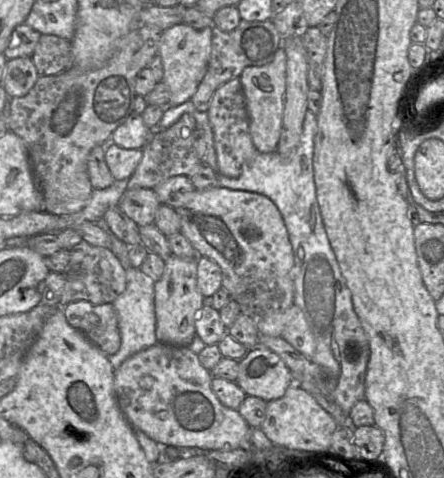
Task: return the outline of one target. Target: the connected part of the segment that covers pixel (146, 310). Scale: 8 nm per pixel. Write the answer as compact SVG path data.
M111 234L109 250L117 257L126 273L126 289L118 296L112 305L118 319L118 329L121 344L115 354L108 356L108 360L115 370L125 359L131 355L157 343L155 336L155 306L154 306L154 282L140 271L139 268L130 266L128 259L128 245Z

